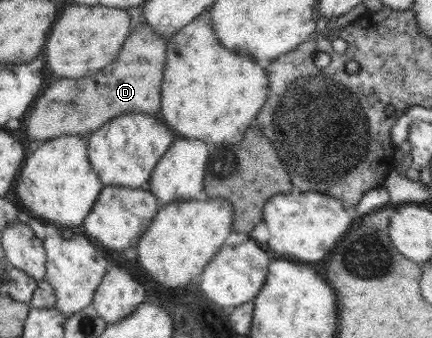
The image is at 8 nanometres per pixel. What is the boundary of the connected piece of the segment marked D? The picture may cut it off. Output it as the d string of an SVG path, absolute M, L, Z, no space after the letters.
M141 22L122 45L118 57L98 71L98 83L94 73L92 77L84 79L58 79L43 85L42 91L24 115L24 133L28 139L44 142L66 135L88 137L114 116L129 113L158 115L166 63L166 41L148 24Z

